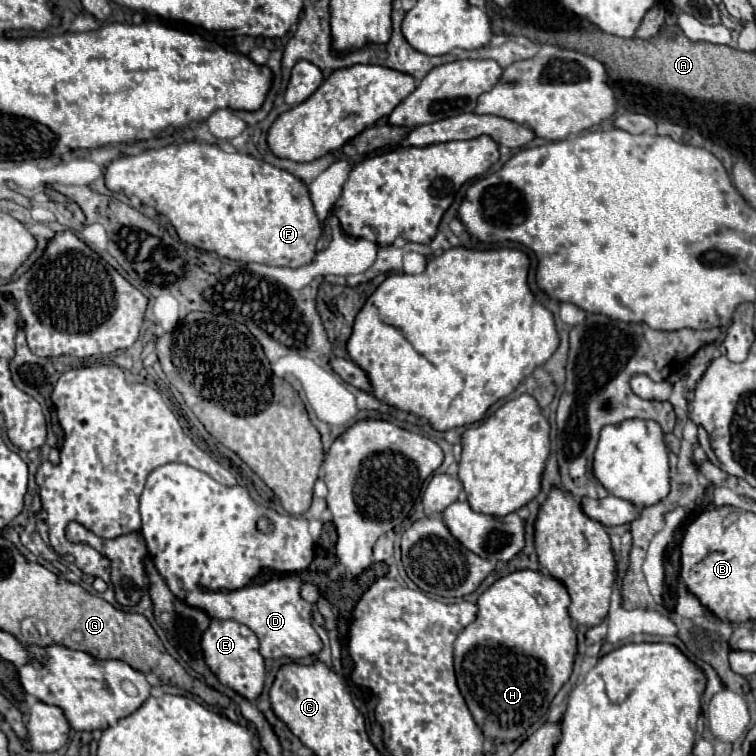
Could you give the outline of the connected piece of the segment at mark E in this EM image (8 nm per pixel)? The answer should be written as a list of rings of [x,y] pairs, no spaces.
[[[211,620],[209,628],[201,638],[201,648],[207,666],[221,684],[233,688],[247,700],[255,700],[261,694],[265,682],[265,662],[259,654],[257,636],[245,624],[239,624],[235,620]]]

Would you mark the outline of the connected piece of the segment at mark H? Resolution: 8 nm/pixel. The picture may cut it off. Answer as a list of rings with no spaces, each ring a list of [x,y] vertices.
[[[539,570],[507,574],[479,596],[477,618],[455,640],[455,672],[485,738],[509,742],[523,736],[569,680],[577,656],[569,604],[567,588]]]

